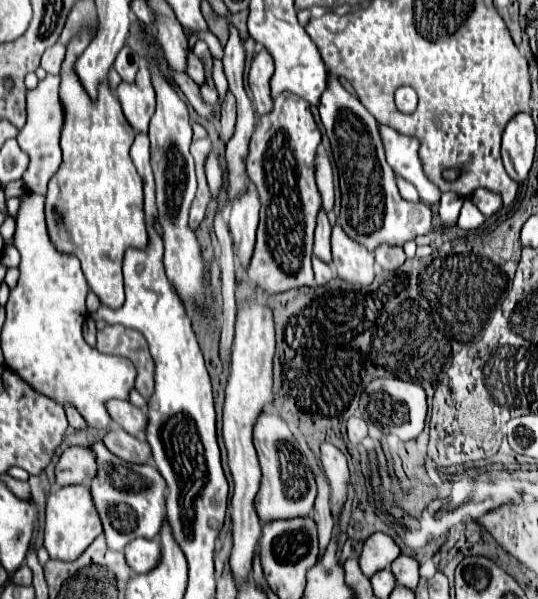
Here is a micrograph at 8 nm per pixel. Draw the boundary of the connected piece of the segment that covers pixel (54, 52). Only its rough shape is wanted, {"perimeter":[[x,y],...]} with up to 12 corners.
{"perimeter":[[60,41],[42,55],[42,69],[58,75],[66,47]]}

